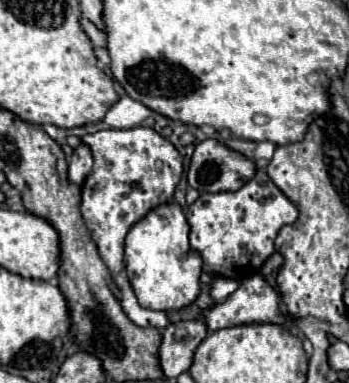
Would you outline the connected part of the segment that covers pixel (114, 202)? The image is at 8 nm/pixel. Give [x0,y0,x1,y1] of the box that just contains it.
[81,127,183,327]

